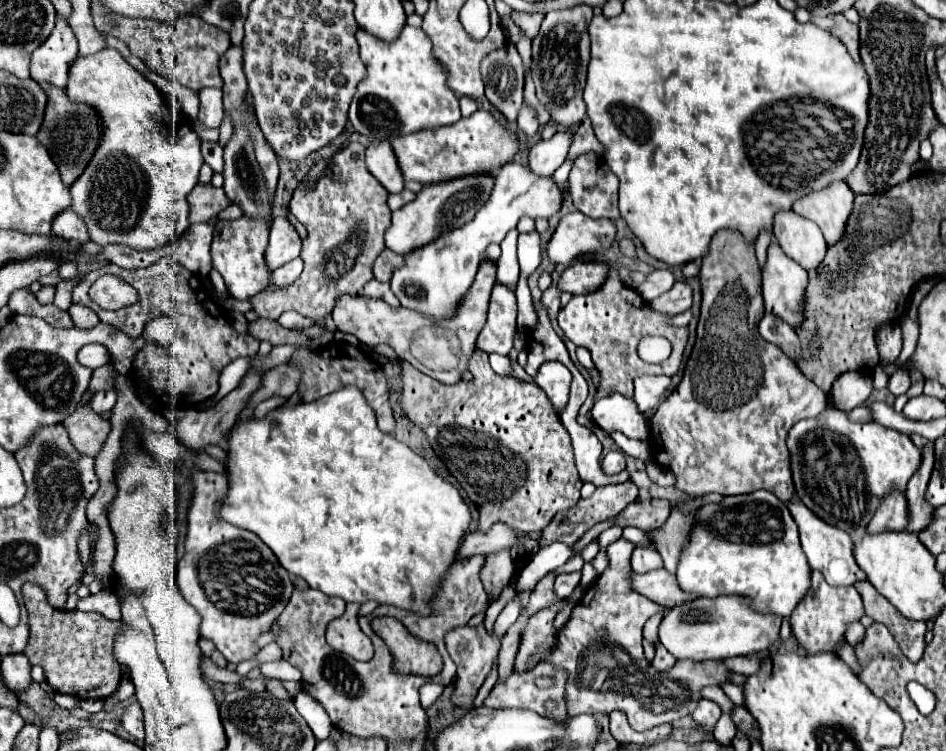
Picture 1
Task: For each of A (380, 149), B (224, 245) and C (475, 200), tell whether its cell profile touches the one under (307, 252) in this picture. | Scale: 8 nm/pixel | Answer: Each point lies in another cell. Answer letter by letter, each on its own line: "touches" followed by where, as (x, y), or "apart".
A: touches (372, 173)
B: touches (258, 293)
C: touches (387, 228)

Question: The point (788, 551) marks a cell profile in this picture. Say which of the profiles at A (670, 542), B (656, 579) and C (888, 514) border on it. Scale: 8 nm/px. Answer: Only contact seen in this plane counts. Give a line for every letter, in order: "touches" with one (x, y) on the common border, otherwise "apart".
A: touches (686, 541)
B: touches (682, 588)
C: apart

